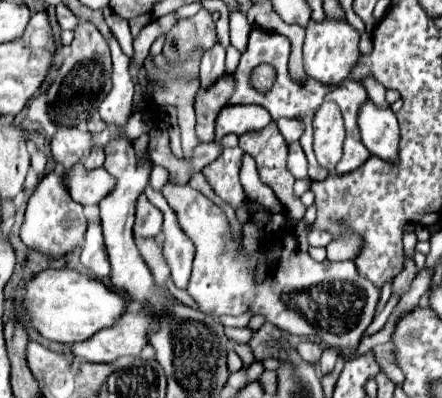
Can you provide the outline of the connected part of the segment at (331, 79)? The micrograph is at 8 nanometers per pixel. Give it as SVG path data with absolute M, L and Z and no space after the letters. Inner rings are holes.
M310 20L306 26L306 40L304 40L304 70L310 78L322 84L338 84L352 76L354 64L358 64L360 48L358 48L360 34L348 24L340 20Z

